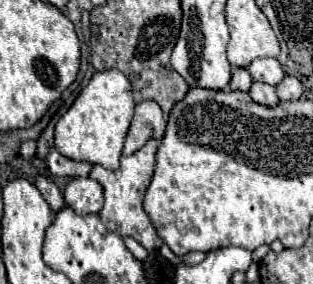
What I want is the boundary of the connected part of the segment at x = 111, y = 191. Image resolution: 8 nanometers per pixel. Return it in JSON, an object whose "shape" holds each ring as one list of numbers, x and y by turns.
{"shape":[[147,140,147,144,141,150,137,150,133,156,121,156,121,166,117,170,107,170,107,168,95,164,89,174,105,190,105,204,99,212,105,226,119,236,133,236,145,250,159,250,163,244,163,240,157,236,149,216,143,210,143,194,153,176,157,146,159,146,157,140]]}

